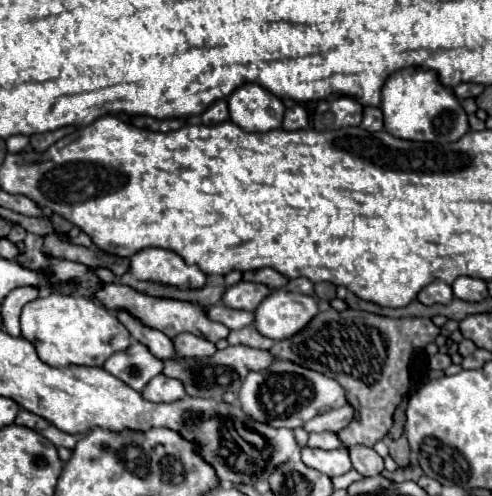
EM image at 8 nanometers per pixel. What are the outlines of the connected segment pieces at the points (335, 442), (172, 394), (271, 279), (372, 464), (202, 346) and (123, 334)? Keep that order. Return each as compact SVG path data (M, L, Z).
M314 432L314 434L310 434L308 446L322 448L322 450L334 450L334 448L340 448L342 442L336 432L318 432L318 434Z
M158 374L156 378L152 378L152 382L144 388L142 396L150 402L174 402L186 396L182 382L178 382L176 378L166 378L164 374Z
M260 268L260 270L246 272L244 280L260 282L260 284L266 284L266 286L272 286L272 288L282 288L288 282L288 278L282 276L280 272L276 272L274 268Z
M354 446L348 450L350 460L352 460L352 468L358 470L362 476L376 476L384 470L384 462L382 458L366 446Z
M178 334L174 338L174 346L178 354L186 358L210 358L216 354L216 346L212 342L194 334Z
M52 292L46 298L38 298L28 302L22 308L20 316L22 338L26 338L48 366L64 368L64 366L96 366L102 368L102 362L110 358L110 354L128 350L132 338L130 332L122 326L114 312L98 306L90 298L82 296L66 296Z

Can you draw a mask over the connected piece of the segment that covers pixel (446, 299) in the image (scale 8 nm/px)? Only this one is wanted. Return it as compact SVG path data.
M440 280L428 284L428 286L422 288L420 294L418 294L418 300L420 300L422 304L426 304L426 306L430 306L430 304L450 304L452 298L454 298L452 286L446 284L446 282L440 282Z

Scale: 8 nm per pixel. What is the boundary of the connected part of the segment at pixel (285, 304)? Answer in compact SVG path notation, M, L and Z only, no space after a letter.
M274 290L258 308L254 326L260 330L260 334L282 340L290 338L290 334L298 334L314 314L318 314L318 302L314 296L308 294L296 294L296 292L284 292Z

